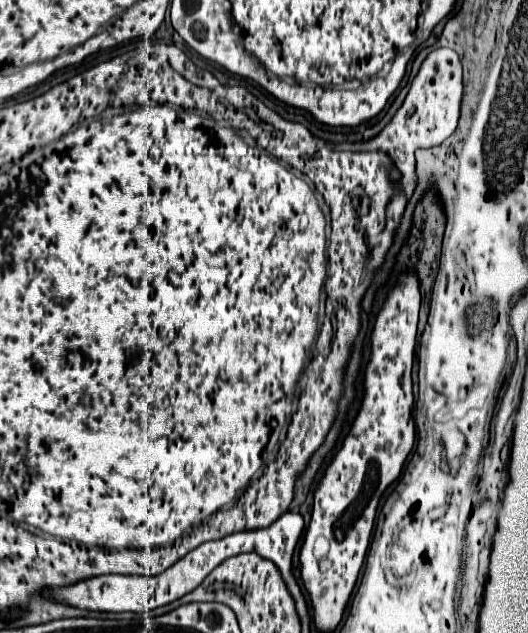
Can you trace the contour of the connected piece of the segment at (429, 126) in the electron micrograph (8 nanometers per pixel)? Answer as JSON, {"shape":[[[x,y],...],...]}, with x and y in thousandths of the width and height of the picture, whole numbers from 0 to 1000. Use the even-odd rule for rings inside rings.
{"shape":[[[828,76],[801,98],[763,167],[752,174],[744,190],[725,205],[752,209],[752,215],[759,215],[759,231],[782,234],[831,231],[866,202],[866,190],[873,180],[873,155],[877,155],[873,95],[854,76]]]}

